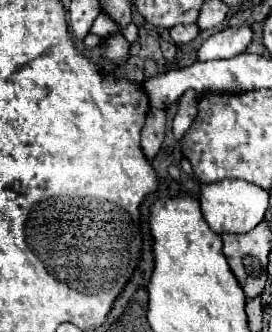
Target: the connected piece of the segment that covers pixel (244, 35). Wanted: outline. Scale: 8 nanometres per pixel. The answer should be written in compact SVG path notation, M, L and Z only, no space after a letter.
M242 23L240 27L226 27L202 43L202 47L198 49L198 59L200 61L230 59L246 51L250 41L252 41L252 27L248 23Z

